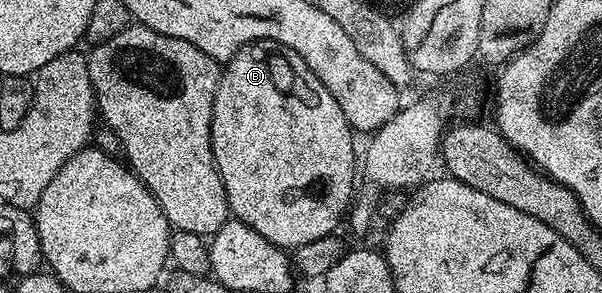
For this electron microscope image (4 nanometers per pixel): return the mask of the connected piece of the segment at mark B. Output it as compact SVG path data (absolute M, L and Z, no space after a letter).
M255 40L253 44L245 44L243 48L230 60L225 61L218 77L218 89L214 99L214 109L212 110L212 126L210 127L210 141L214 151L214 161L218 167L220 178L224 182L226 191L226 202L235 220L243 220L256 234L268 238L277 248L283 250L293 250L304 246L308 242L316 242L316 238L324 238L335 231L334 227L338 223L343 223L348 209L356 196L356 156L354 160L354 139L355 133L352 131L348 118L344 118L344 110L340 110L340 102L332 98L328 92L328 86L312 74L308 62L296 54L296 50L288 50L281 44L271 40Z

